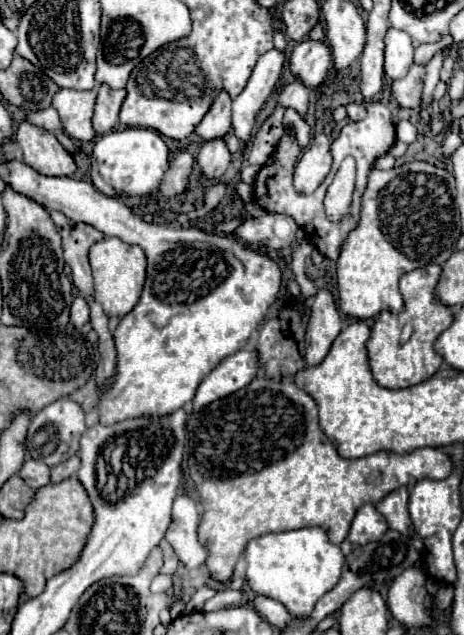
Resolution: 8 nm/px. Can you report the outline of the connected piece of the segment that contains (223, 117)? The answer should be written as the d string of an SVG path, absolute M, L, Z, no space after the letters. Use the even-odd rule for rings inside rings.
M221 91L213 99L209 111L205 113L201 123L197 125L195 133L207 141L207 139L225 137L225 133L229 129L231 129L231 97L227 91Z

